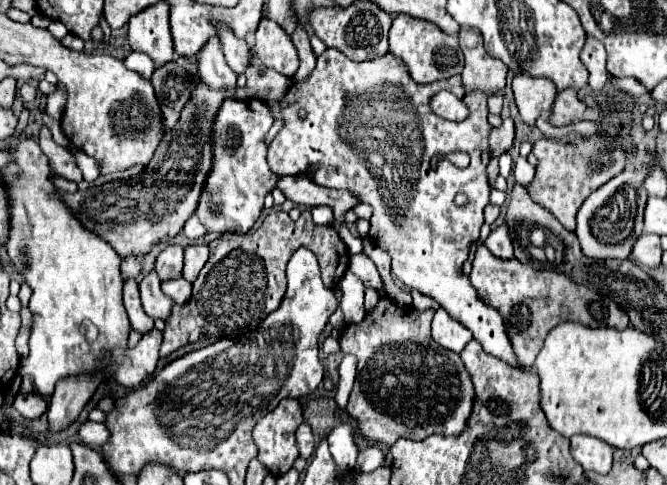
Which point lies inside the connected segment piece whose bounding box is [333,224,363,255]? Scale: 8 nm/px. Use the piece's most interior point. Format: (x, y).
(354, 244)

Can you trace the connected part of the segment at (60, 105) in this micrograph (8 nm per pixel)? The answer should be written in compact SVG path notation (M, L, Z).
M56 84L56 92L48 94L48 104L46 104L46 112L60 120L62 114L64 114L64 108L66 108L66 88L62 84Z

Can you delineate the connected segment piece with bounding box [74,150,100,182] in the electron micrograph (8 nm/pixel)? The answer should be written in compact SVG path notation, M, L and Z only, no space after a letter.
M74 150L74 156L76 156L76 162L78 162L80 170L84 172L84 180L92 182L92 180L96 180L100 176L100 164L98 164L98 160L86 156L82 150Z

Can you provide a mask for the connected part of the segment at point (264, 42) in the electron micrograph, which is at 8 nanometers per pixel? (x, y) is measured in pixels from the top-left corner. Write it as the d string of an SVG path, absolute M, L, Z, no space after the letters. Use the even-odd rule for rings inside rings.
M270 18L260 20L252 52L258 64L272 68L288 78L292 78L298 70L298 54L290 36L286 36L286 32Z

